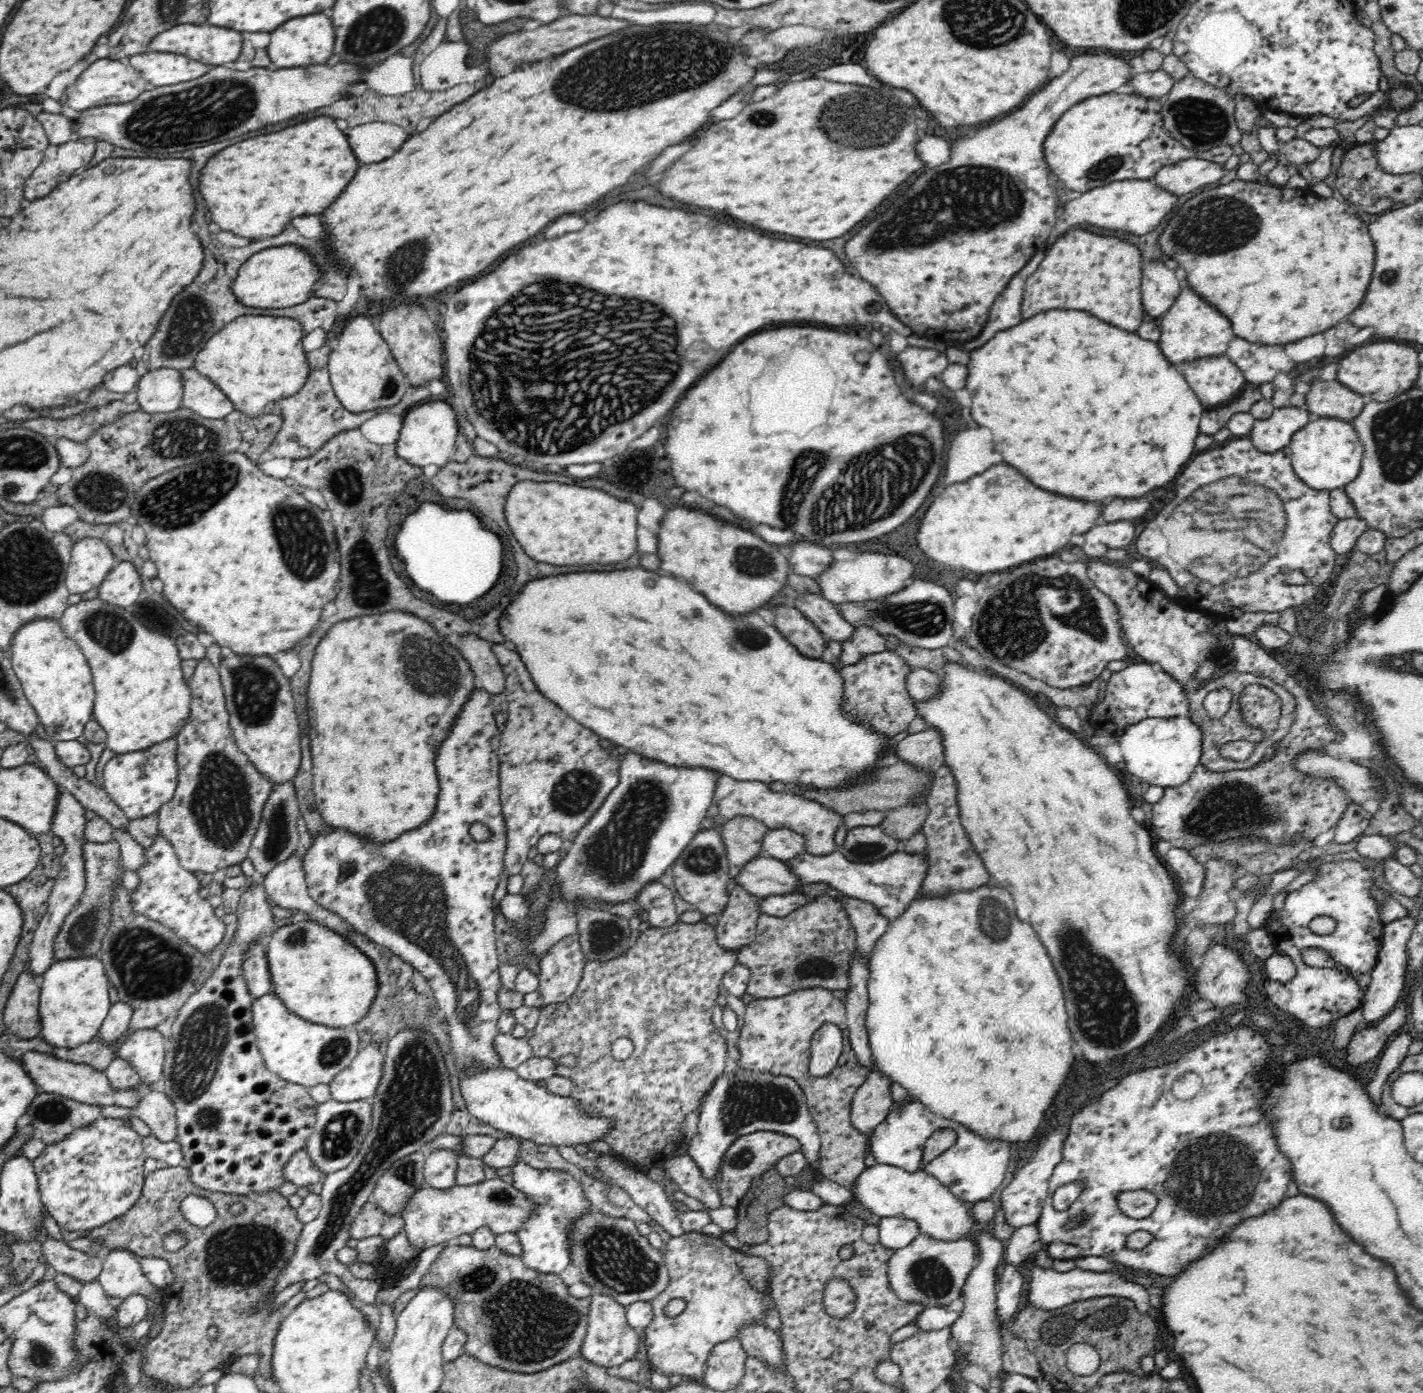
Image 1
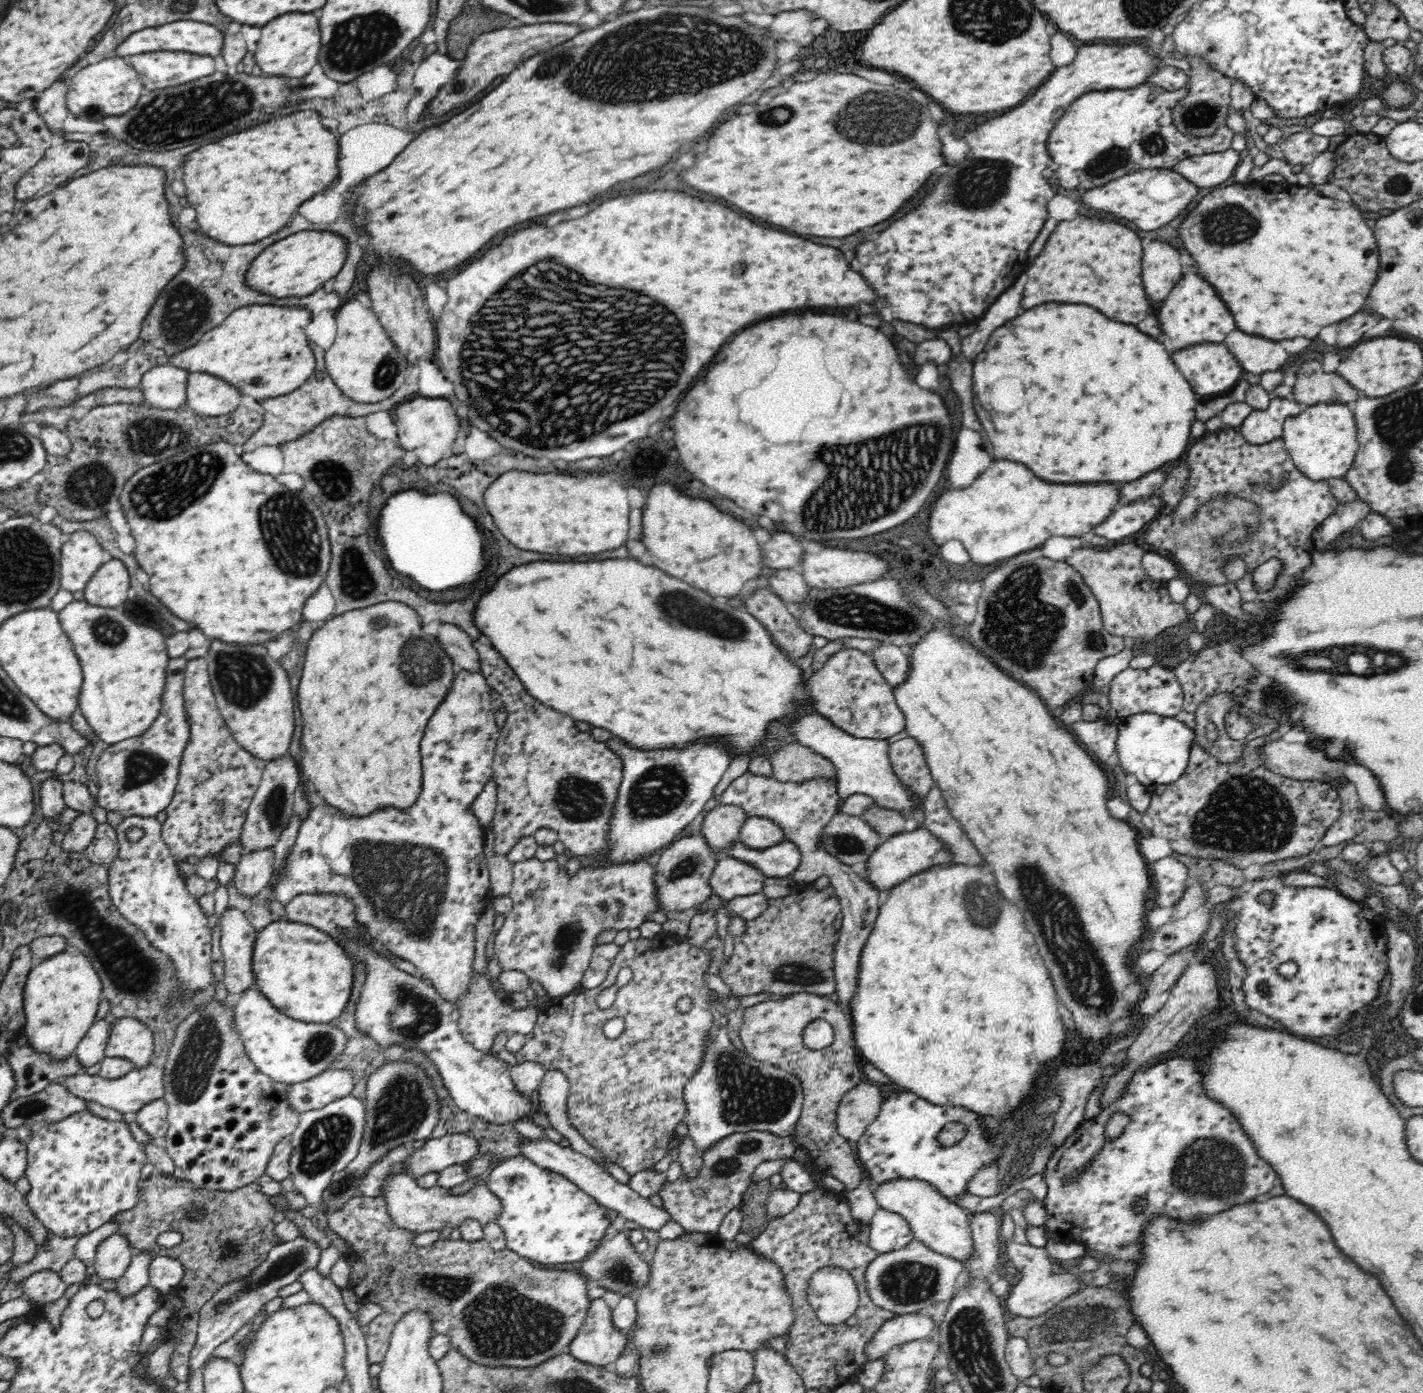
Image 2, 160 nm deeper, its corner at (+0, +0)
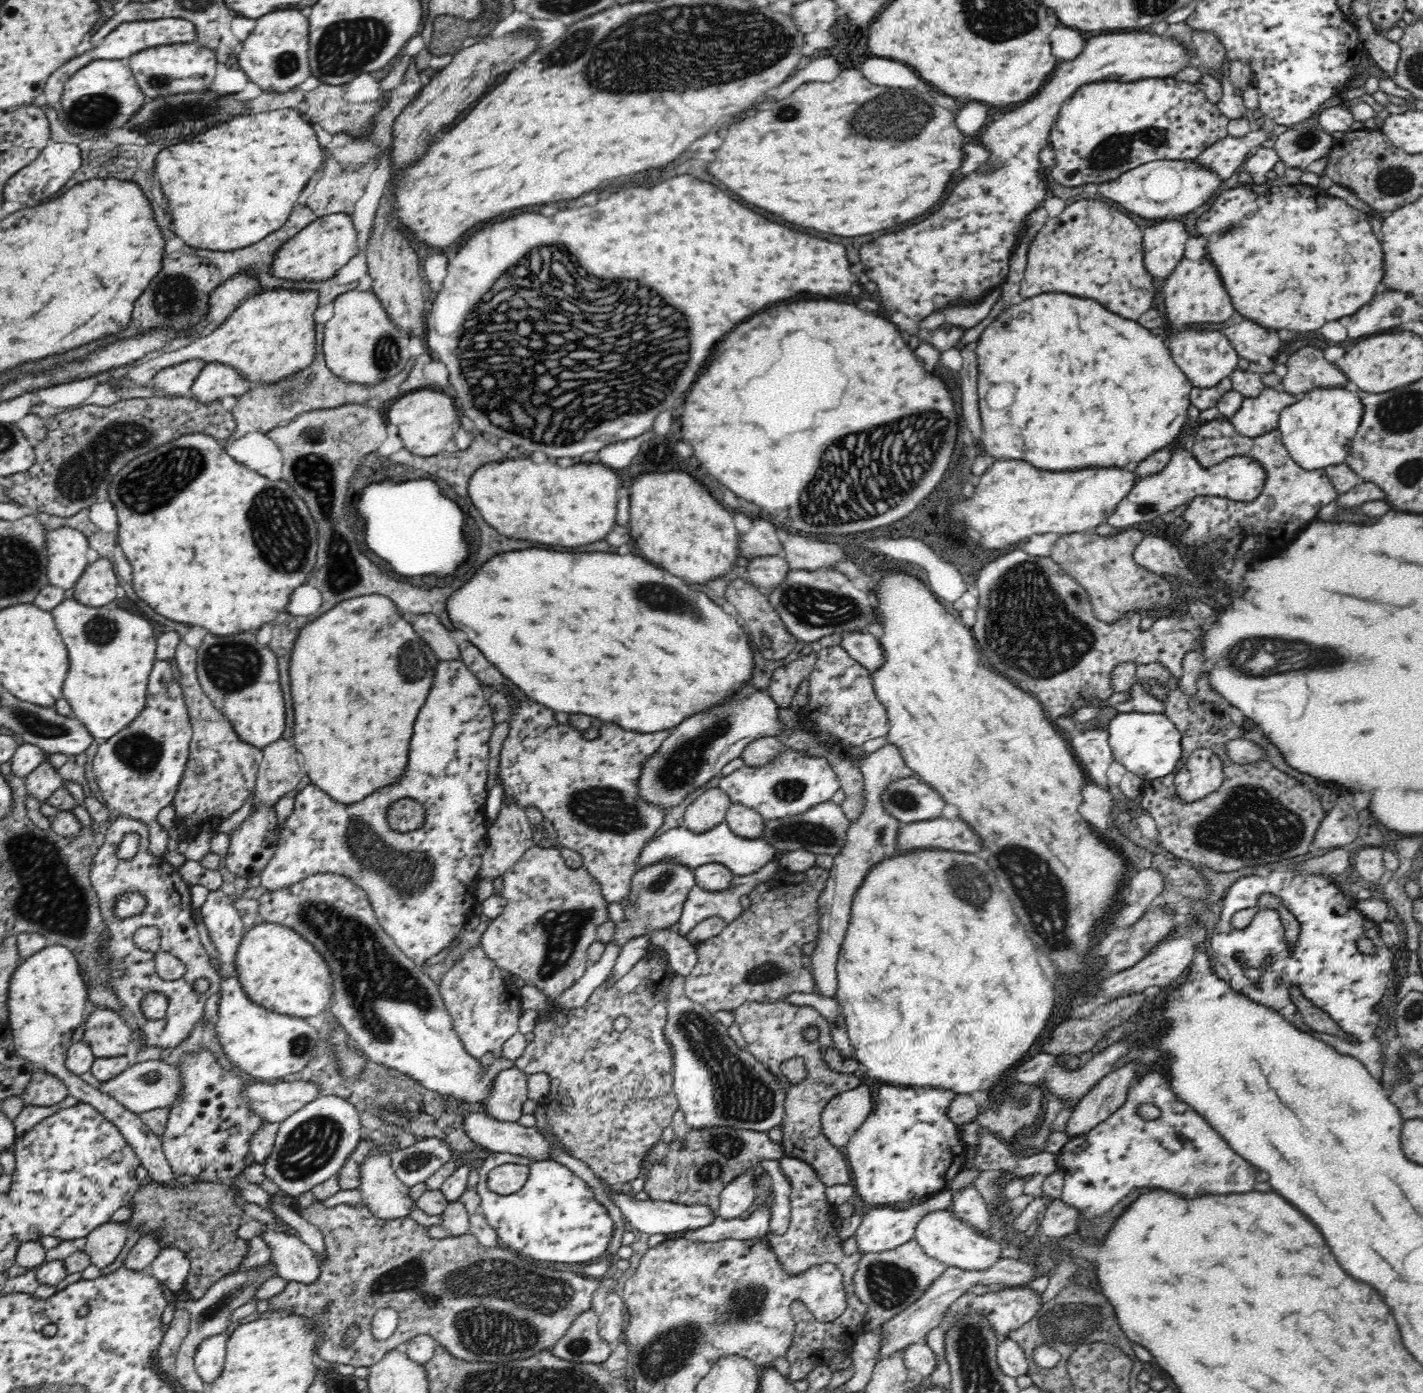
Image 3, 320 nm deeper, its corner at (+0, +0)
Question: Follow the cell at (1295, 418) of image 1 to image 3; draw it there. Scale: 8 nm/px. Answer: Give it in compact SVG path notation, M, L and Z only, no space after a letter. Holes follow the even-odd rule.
M1264 386L1258 396L1242 400L1242 406L1228 419L1244 436L1260 436L1278 427L1280 412L1294 404L1299 395Z

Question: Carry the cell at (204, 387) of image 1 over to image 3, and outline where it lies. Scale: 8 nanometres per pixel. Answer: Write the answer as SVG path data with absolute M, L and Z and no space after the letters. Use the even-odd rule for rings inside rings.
M219 362L204 365L191 386L190 395L200 402L217 401L222 396L240 396L250 390L249 378L236 368Z

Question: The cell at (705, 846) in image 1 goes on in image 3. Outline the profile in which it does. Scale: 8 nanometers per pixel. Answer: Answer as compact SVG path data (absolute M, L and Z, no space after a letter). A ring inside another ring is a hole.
M658 863L637 870L630 878L630 890L624 900L616 900L622 908L622 918L614 922L611 940L607 944L617 946L619 950L633 938L645 936L652 944L651 934L669 929L679 922L686 896L694 886L693 869L674 863Z

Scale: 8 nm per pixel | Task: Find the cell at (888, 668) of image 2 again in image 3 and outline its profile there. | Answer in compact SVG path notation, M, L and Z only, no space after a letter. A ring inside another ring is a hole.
M860 631L842 632L839 645L869 672L882 667L882 647L874 635Z

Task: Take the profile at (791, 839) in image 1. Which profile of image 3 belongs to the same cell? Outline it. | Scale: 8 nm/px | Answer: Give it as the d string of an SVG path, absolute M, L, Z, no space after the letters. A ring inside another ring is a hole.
M731 802L724 821L734 834L744 838L760 839L764 832L763 816L738 802Z

